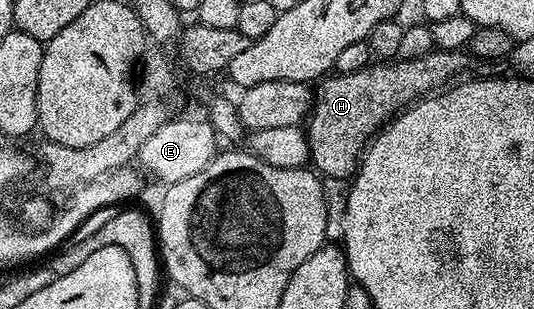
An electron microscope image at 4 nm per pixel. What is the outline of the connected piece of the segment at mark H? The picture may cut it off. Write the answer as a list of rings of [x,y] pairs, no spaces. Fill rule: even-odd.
[[[434,48],[413,59],[387,59],[367,65],[361,71],[328,75],[314,90],[313,104],[305,122],[310,164],[324,178],[346,182],[354,177],[363,150],[371,144],[372,137],[408,105],[415,104],[420,97],[430,97],[460,79],[506,77],[508,73],[506,60],[490,61],[461,49]]]

